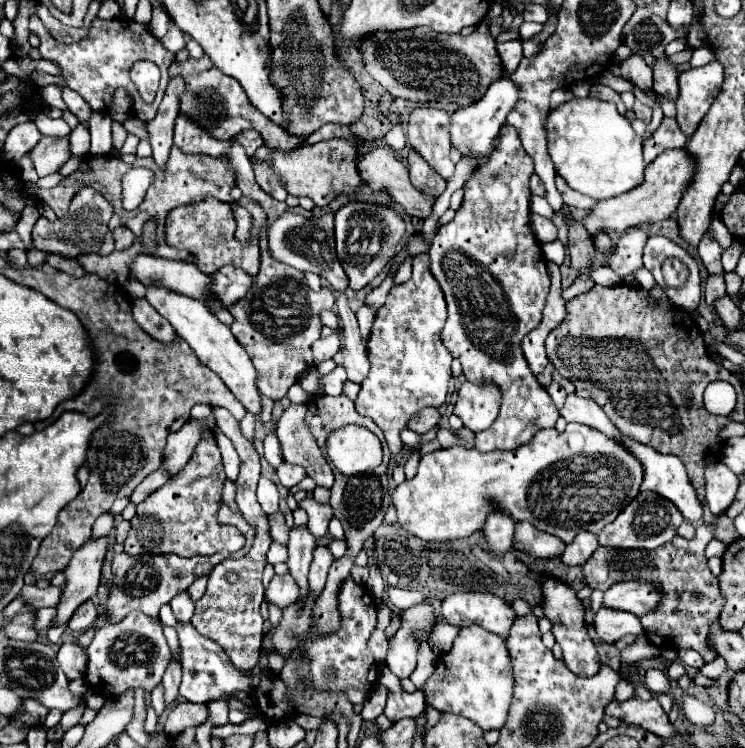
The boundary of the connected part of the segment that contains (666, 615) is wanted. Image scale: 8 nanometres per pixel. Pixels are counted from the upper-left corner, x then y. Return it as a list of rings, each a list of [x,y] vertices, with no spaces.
[[[700,524],[696,528],[696,538],[686,540],[674,536],[672,542],[658,546],[656,550],[630,550],[630,556],[624,556],[624,550],[600,546],[592,558],[584,564],[584,578],[590,588],[608,590],[616,580],[648,580],[658,588],[660,604],[656,610],[644,614],[642,626],[646,636],[658,648],[694,648],[708,662],[714,658],[706,648],[708,626],[722,610],[722,594],[718,590],[718,578],[710,572],[708,560],[704,556],[706,544],[714,538],[716,524]]]

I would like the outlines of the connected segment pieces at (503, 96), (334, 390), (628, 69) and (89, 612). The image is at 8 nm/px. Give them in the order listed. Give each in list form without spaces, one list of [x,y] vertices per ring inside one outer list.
[[[502,76],[490,84],[490,88],[482,96],[482,100],[468,104],[466,108],[460,106],[452,114],[450,136],[452,136],[452,144],[456,148],[460,148],[462,156],[474,156],[474,158],[478,158],[478,164],[484,162],[484,156],[488,156],[488,152],[484,152],[484,150],[492,150],[490,148],[492,138],[500,132],[502,124],[506,122],[506,116],[512,112],[514,104],[518,102],[518,96],[520,96],[520,86],[510,76]]]
[[[336,366],[330,374],[326,374],[322,380],[320,380],[320,386],[322,386],[322,392],[328,394],[328,396],[338,396],[342,394],[342,386],[346,382],[346,370]]]
[[[632,54],[626,60],[620,62],[620,70],[622,70],[622,78],[634,82],[638,88],[648,88],[652,86],[652,68],[644,62],[642,56]]]
[[[86,600],[82,606],[76,608],[76,612],[72,614],[72,618],[68,620],[68,628],[70,628],[70,630],[76,630],[76,632],[88,630],[88,628],[94,624],[96,616],[98,616],[96,606],[92,604],[92,600]]]

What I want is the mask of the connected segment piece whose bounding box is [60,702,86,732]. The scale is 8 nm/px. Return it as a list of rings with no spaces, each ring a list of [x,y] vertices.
[[[82,702],[77,708],[63,714],[60,725],[65,732],[80,722],[80,716],[82,716],[85,707],[85,704]]]

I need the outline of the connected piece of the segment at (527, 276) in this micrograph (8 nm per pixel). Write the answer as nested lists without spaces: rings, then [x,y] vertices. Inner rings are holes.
[[[502,130],[502,140],[500,144],[496,146],[496,150],[492,152],[492,156],[480,166],[476,168],[468,182],[464,184],[464,200],[462,200],[462,206],[458,208],[454,220],[450,220],[448,224],[440,226],[438,234],[434,236],[434,242],[432,242],[432,248],[428,250],[428,256],[430,256],[430,272],[434,274],[436,282],[440,284],[444,296],[446,296],[446,302],[448,302],[448,320],[446,320],[446,326],[442,330],[442,342],[446,344],[446,348],[452,352],[454,358],[458,358],[462,362],[462,370],[466,374],[468,380],[472,382],[478,382],[478,380],[494,380],[500,388],[502,388],[502,406],[500,406],[500,414],[496,418],[496,422],[488,428],[488,430],[482,430],[482,432],[476,432],[476,450],[478,452],[492,452],[492,450],[514,450],[514,448],[520,448],[524,444],[528,444],[532,440],[532,436],[538,432],[538,430],[544,430],[544,428],[554,428],[560,412],[558,408],[554,406],[550,394],[546,392],[546,388],[536,380],[536,376],[530,372],[528,364],[526,364],[526,358],[524,358],[524,352],[520,348],[522,344],[522,338],[534,330],[540,320],[542,320],[542,310],[544,310],[544,304],[546,304],[546,298],[548,298],[548,292],[550,292],[550,278],[548,278],[548,270],[546,270],[546,258],[542,256],[542,248],[534,236],[534,232],[530,230],[530,188],[528,188],[528,182],[530,182],[530,176],[534,174],[534,162],[530,160],[530,156],[526,154],[526,150],[522,148],[520,144],[520,138],[516,134],[516,130]]]

